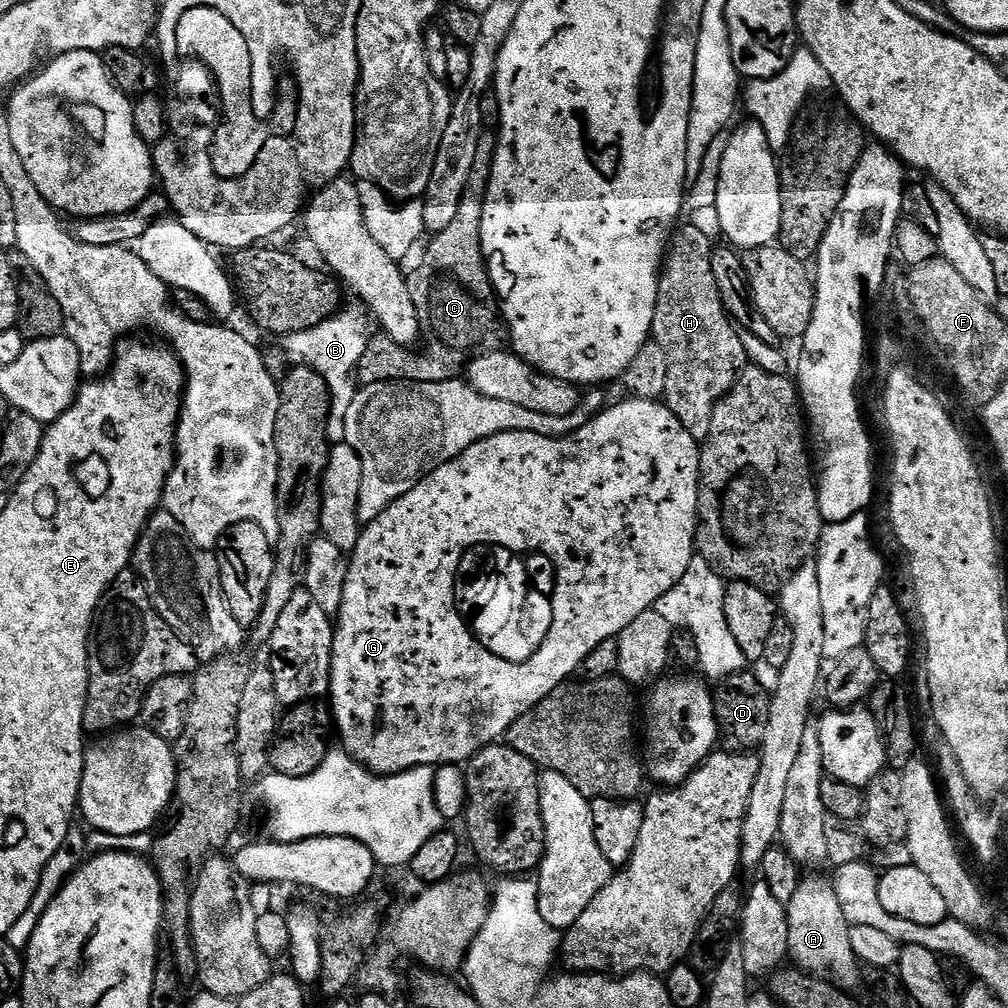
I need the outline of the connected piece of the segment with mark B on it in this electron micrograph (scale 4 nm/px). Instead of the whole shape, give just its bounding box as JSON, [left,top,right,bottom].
[283,302,370,442]

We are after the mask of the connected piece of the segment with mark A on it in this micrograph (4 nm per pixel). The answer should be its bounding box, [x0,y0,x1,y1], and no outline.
[786,879,862,990]

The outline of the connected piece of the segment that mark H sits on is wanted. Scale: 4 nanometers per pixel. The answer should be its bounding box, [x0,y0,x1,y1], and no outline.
[651,222,738,442]

